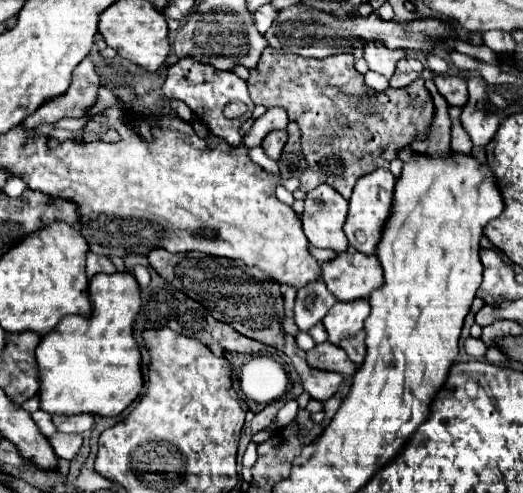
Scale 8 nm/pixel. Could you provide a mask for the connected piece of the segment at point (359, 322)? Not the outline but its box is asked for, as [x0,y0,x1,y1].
[324,299,370,345]

